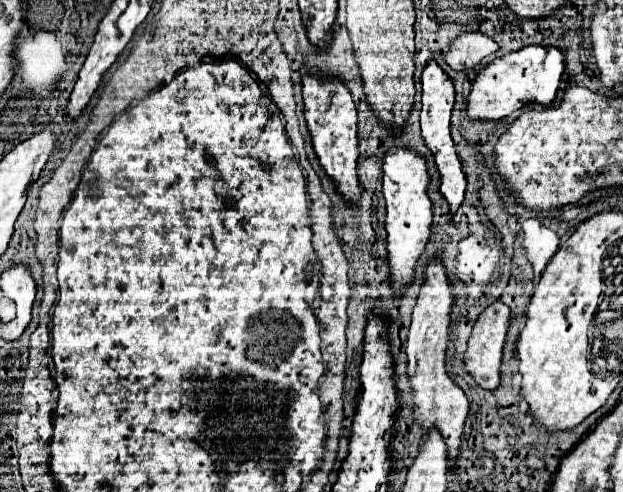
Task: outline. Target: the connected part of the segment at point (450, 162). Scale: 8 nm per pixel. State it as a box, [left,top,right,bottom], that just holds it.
[421,58,467,214]

